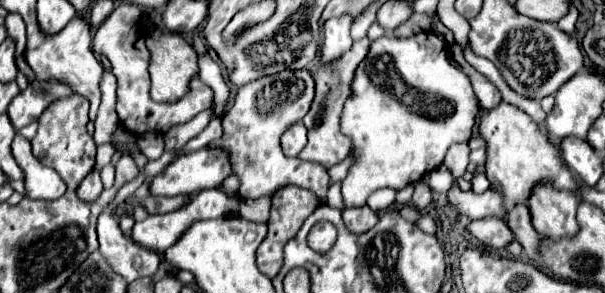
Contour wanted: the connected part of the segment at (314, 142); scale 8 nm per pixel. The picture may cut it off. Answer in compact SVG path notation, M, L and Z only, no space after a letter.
M369 38L355 40L353 46L345 54L341 54L337 60L327 62L327 64L319 64L317 68L313 68L311 74L315 78L315 98L313 98L313 104L307 112L307 116L305 116L305 128L309 132L309 142L307 142L305 150L301 152L303 160L317 162L325 168L331 168L331 166L339 164L349 154L349 150L353 148L351 138L341 132L339 120L341 120L343 104L351 96L351 82L353 82L355 70L359 66L359 62L367 56L369 44L371 44Z

